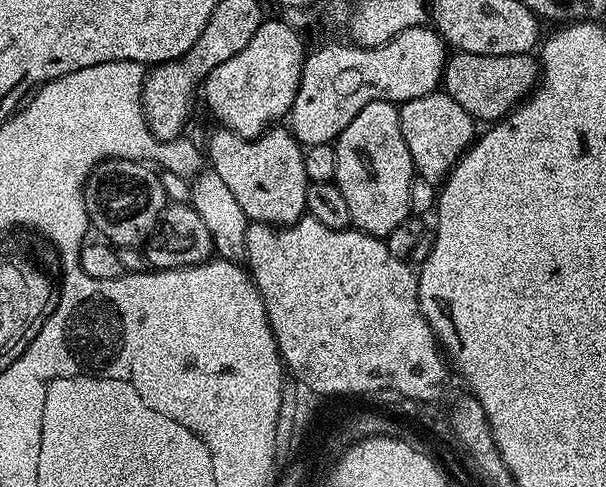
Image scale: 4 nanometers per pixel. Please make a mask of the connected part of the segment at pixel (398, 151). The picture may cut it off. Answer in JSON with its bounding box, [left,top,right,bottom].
[334,100,414,238]

